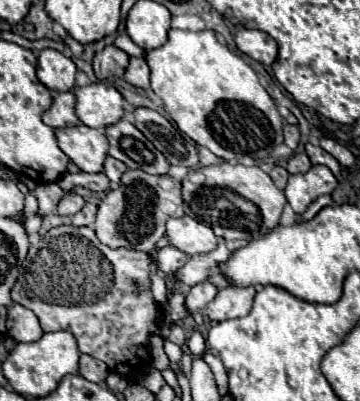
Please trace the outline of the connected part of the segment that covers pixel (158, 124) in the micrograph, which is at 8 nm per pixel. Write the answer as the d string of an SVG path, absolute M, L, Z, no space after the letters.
M134 108L134 126L158 148L170 164L200 168L194 140L184 136L168 118L150 108Z

